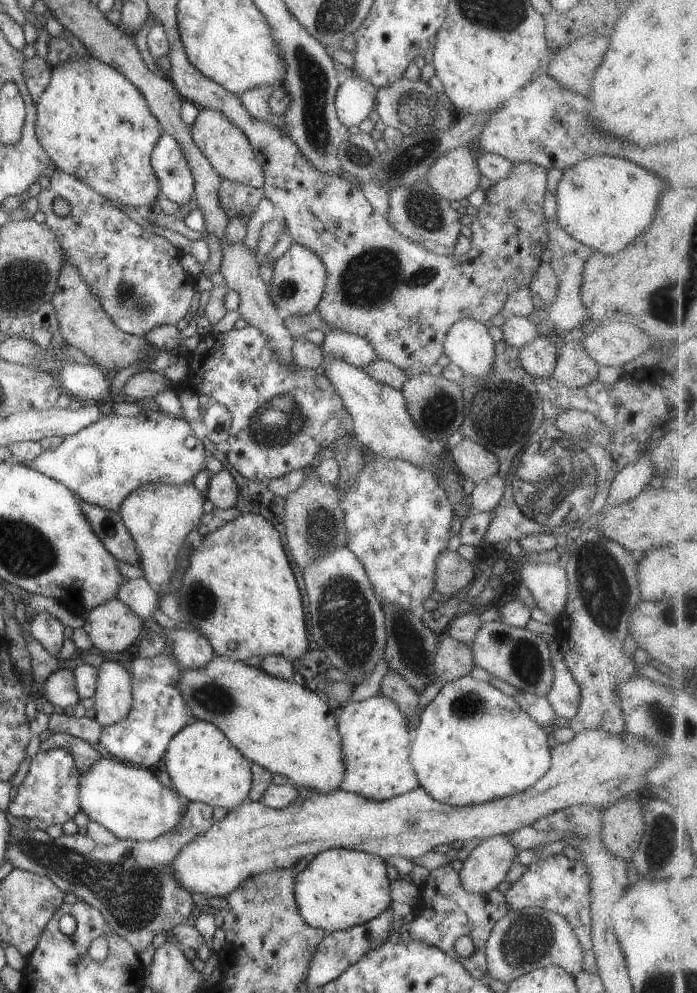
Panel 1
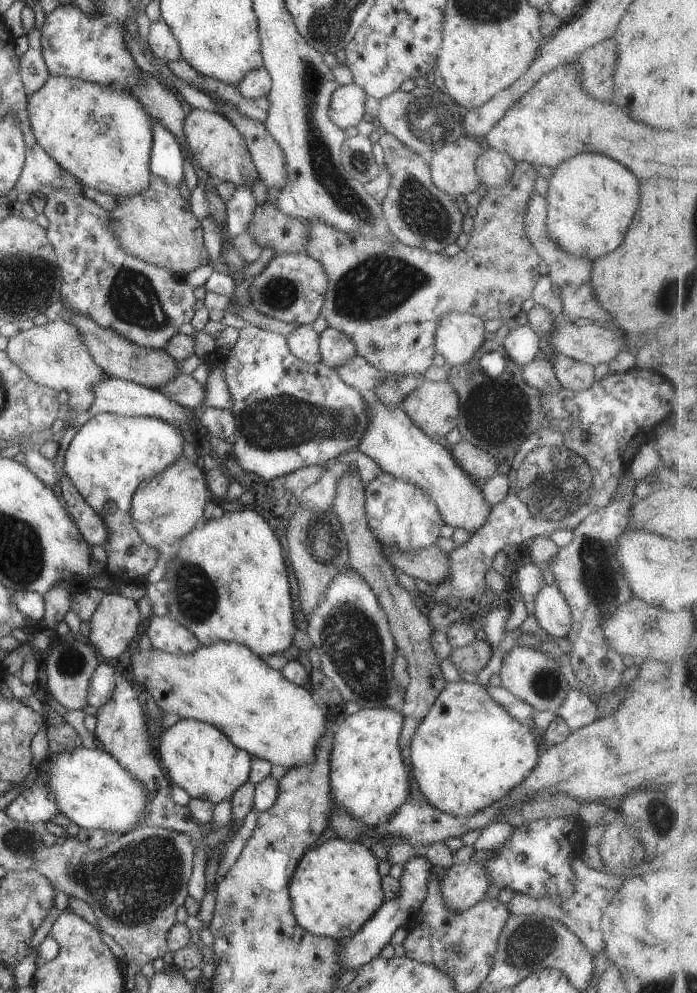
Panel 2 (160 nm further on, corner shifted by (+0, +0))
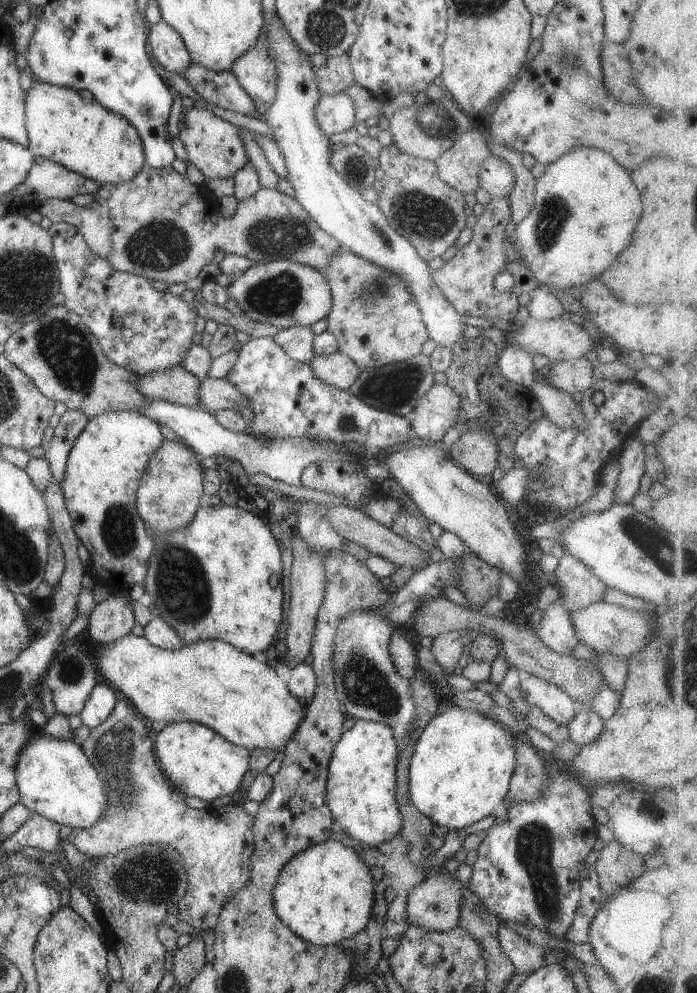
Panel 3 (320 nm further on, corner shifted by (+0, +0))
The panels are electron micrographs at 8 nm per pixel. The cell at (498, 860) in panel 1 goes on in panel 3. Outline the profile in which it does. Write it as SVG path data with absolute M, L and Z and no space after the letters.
M445 871L425 878L425 882L417 884L407 892L405 906L407 925L417 924L425 930L437 930L437 932L448 932L453 926L458 926L461 898L465 896L468 886L468 882L459 881L456 876L449 875Z

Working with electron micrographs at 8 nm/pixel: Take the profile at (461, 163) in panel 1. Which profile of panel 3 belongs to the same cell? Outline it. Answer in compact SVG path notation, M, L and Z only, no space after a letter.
M476 128L463 132L455 143L434 161L439 180L461 195L478 190L479 164L489 156L485 137Z

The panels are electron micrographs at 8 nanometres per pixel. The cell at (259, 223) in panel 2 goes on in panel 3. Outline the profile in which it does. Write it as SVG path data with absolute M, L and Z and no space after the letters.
M147 164L123 184L100 186L94 193L93 202L85 208L75 206L70 200L48 199L40 203L36 211L51 223L67 222L77 228L91 252L107 260L116 270L143 276L146 280L163 280L168 285L186 283L197 277L201 269L211 263L217 250L247 258L253 263L285 258L320 272L329 264L333 252L340 248L337 240L319 228L293 198L275 189L258 188L253 196L237 201L233 216L223 218L219 215L216 198L204 187L191 184L185 175L177 174L171 167L153 168Z

